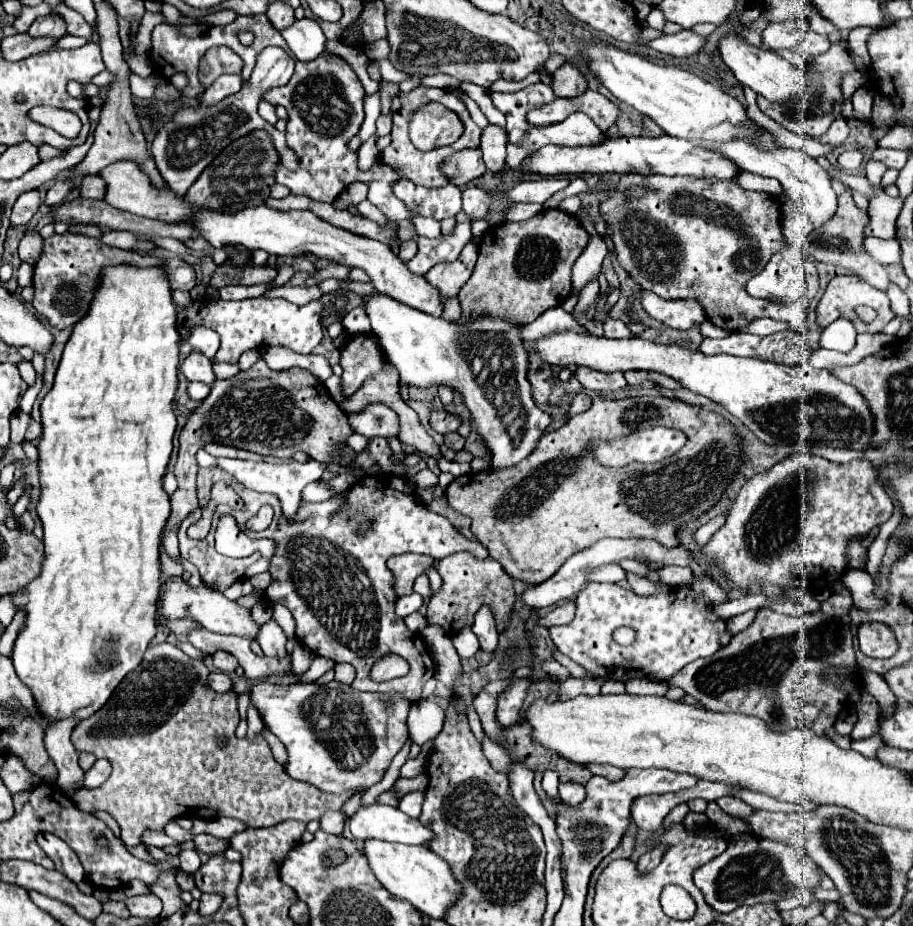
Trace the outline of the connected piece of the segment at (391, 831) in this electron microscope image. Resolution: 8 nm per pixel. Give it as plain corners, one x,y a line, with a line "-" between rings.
381,804
359,808
351,816
349,828
357,840
377,838
411,846
429,846
433,840
433,832
427,830
419,820
409,818
399,808

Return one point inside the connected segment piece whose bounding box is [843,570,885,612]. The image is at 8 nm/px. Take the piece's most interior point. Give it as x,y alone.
859,583

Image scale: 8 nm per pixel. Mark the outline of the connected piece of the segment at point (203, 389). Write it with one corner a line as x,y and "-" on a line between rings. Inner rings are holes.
194,381
189,382
187,392
193,400
201,402
208,396
210,389
208,385

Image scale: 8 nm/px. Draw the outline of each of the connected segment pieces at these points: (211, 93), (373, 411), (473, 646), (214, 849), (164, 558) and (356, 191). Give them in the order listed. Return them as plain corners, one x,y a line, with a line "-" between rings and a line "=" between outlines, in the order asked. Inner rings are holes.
225,74
221,78
217,78
203,94
203,100
201,100
201,106
211,106
211,104
217,104
221,102
223,98
231,96
231,94
237,94
243,86
243,78
239,74
=
373,404
371,408
367,408
361,414
351,414
349,416
351,426
355,428
357,434
363,434
367,438
373,436
383,436
383,438
391,438
391,436
399,436
399,420
397,414
393,410
389,410
387,406
377,406
=
465,628
461,630
459,634
453,636
453,646
459,654
459,658
471,658
477,654
479,650
479,642
477,642
477,636
473,634
471,628
=
199,834
195,836
195,847
201,852
213,855
225,852
229,848
229,842
225,842
223,838
215,838
211,834
=
161,548
161,566
163,566
163,576
171,578
171,576
183,576
183,566
177,566
=
355,182
349,185
338,196
337,201
333,203
334,208
344,210
347,206
358,205
361,201
365,200
367,196
367,185
362,182

